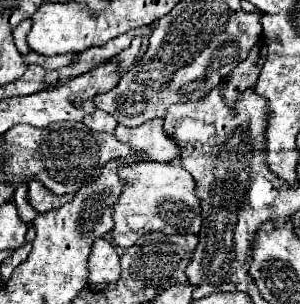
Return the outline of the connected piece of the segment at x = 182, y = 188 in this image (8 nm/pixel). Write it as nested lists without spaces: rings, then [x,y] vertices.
[[[139,162],[135,168],[123,168],[119,176],[123,176],[129,184],[121,192],[113,214],[113,240],[117,246],[127,248],[135,244],[141,234],[151,230],[161,230],[165,234],[199,232],[201,206],[195,194],[195,180],[181,162]]]

